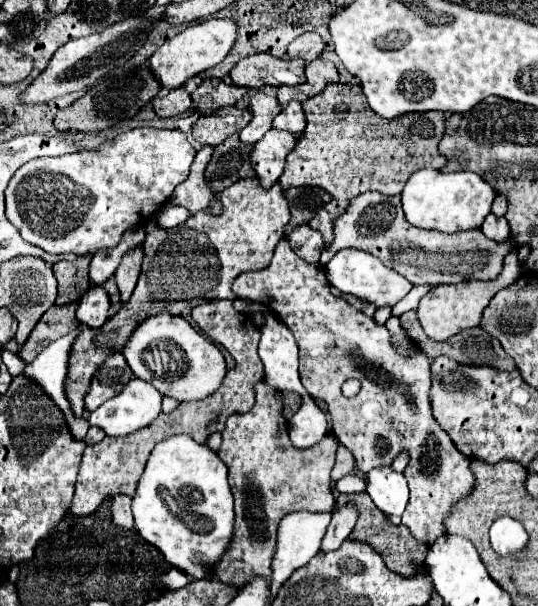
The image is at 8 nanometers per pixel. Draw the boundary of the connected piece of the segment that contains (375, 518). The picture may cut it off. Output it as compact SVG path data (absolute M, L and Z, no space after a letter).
M367 493L339 495L339 497L337 497L337 505L343 505L343 503L347 503L347 501L353 501L353 503L357 505L357 509L359 509L359 521L357 521L357 525L355 525L355 529L353 529L353 533L351 533L349 537L351 537L351 539L357 539L357 541L369 543L377 553L383 555L385 565L387 565L391 571L395 571L395 573L399 573L399 575L403 575L403 577L413 577L413 575L415 575L413 563L421 565L421 563L425 561L427 547L425 547L423 543L419 543L417 539L413 539L411 531L409 531L405 525L393 525L393 523L389 523L389 521L383 517L383 513L371 503L371 499L369 499Z

